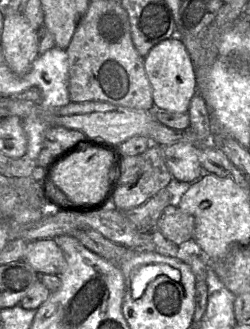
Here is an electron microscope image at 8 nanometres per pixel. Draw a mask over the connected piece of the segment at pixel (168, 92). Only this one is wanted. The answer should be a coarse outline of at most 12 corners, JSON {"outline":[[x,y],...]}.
{"outline":[[178,36],[144,57],[155,108],[185,113],[196,70]]}

